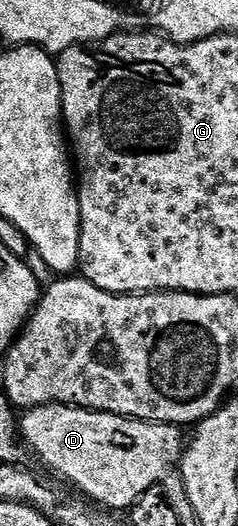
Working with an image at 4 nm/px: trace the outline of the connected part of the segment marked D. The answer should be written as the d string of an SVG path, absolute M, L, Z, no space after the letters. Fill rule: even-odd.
M63 404L28 409L19 420L20 439L41 459L42 466L78 488L86 501L102 504L97 506L105 510L132 509L143 493L158 487L178 467L183 451L181 432L176 424L132 420Z

